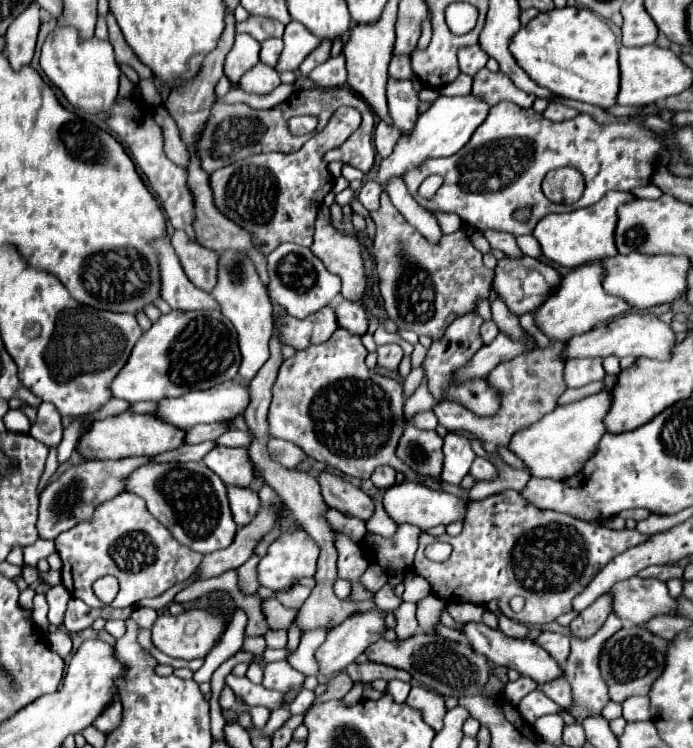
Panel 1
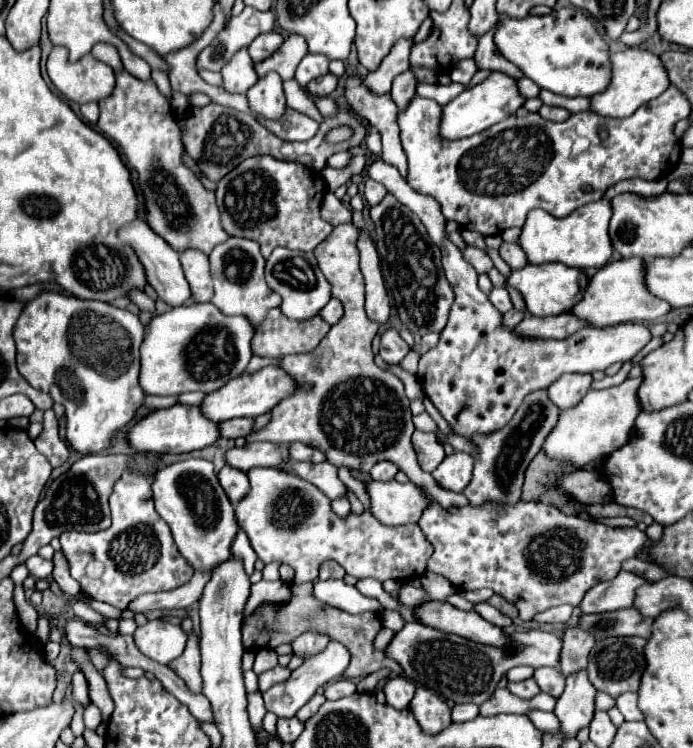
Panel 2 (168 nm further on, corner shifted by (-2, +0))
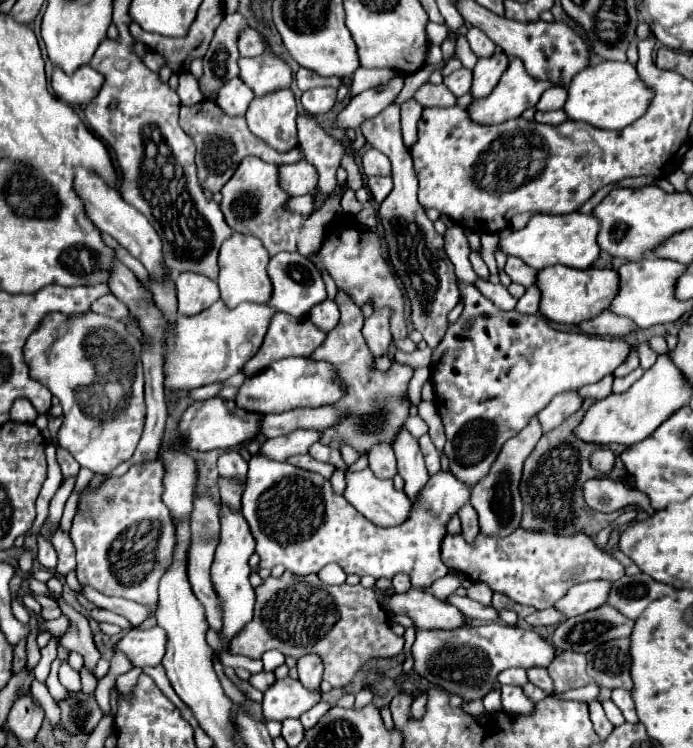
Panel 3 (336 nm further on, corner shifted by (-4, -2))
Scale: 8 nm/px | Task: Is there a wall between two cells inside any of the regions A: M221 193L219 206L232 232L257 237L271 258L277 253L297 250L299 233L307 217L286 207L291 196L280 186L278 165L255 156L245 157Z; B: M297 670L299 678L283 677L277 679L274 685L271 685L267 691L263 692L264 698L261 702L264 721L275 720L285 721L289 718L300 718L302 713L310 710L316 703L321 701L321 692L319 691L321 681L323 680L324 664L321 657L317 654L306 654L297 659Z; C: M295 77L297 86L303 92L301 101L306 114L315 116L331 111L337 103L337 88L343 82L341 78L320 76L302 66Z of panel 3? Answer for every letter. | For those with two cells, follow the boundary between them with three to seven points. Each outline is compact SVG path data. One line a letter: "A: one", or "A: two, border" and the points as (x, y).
A: one
B: two, border (299, 677), (300, 682), (305, 687), (319, 691)
C: two, border (336, 88), (331, 85), (316, 86), (303, 92)

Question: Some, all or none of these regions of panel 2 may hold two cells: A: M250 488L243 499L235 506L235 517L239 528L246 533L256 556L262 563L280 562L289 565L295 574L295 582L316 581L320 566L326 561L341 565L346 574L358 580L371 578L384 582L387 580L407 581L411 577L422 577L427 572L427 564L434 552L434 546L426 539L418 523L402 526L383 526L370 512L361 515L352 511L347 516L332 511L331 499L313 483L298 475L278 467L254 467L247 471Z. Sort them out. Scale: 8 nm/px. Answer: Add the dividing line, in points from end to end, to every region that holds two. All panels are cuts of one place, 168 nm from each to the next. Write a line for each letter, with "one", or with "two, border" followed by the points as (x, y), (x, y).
A: one

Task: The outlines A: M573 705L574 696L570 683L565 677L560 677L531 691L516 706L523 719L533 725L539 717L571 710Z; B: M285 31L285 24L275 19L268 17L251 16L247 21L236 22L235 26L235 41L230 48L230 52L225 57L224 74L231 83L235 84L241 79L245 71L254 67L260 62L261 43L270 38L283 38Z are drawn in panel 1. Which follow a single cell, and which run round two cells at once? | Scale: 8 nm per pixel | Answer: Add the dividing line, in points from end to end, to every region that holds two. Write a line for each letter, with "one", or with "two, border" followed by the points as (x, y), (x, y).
A: two, border (540, 686), (541, 690), (561, 710)
B: two, border (235, 32), (247, 32), (260, 43)

